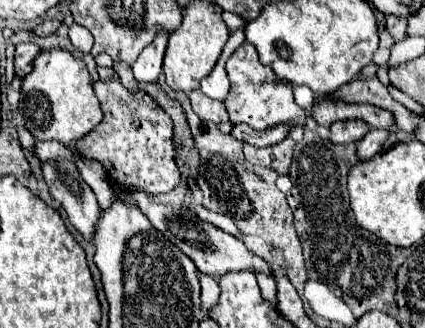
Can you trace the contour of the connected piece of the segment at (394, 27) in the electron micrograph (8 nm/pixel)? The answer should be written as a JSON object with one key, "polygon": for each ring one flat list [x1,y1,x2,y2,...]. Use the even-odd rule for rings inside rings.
{"polygon":[[387,17,387,31,395,39,395,43,399,43,407,37,407,33,405,33,407,31,407,21,397,19,397,17]]}

